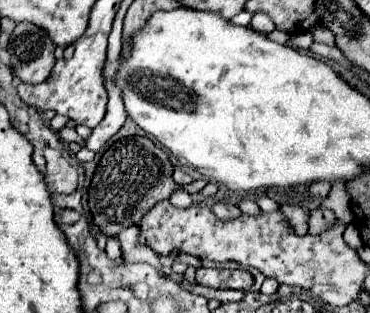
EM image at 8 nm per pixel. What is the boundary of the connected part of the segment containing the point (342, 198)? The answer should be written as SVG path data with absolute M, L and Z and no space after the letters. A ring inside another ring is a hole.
M334 183L328 197L320 203L320 209L332 209L338 217L338 221L342 223L350 223L352 221L352 213L350 213L350 197L346 193L344 183Z

